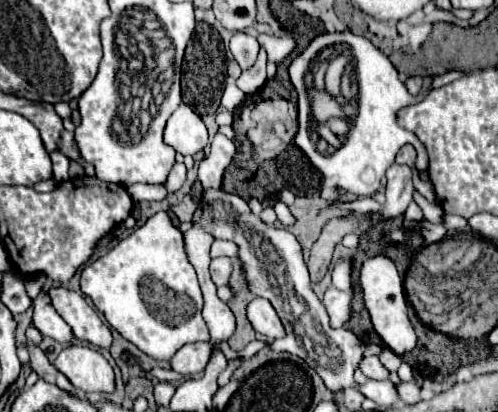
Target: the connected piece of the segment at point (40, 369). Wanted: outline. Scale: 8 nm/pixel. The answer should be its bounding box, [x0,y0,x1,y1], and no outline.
[29,344,79,396]

